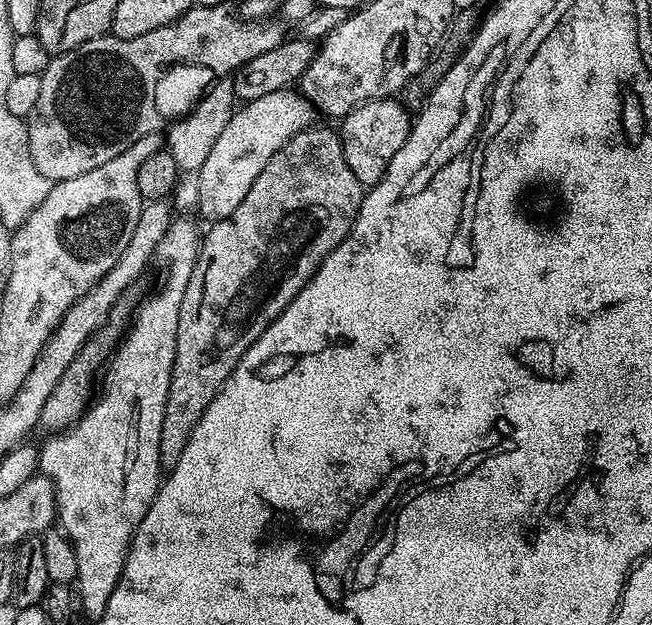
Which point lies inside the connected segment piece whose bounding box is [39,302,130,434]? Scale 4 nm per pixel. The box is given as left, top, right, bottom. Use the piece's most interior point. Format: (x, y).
(71, 397)

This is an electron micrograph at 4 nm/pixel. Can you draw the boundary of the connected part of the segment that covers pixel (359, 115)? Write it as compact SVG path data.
M396 98L372 100L343 117L341 124L344 125L338 128L342 150L346 154L346 162L350 162L350 170L354 170L354 178L358 178L360 184L371 186L382 179L390 166L390 158L402 150L413 123L409 109Z

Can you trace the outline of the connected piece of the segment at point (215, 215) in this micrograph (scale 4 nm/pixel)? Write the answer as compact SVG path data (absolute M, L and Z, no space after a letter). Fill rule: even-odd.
M296 90L265 94L263 98L241 103L233 111L226 130L222 130L218 142L214 142L214 150L210 150L206 162L202 162L196 180L198 205L208 222L230 218L230 214L238 210L238 202L246 198L250 186L254 186L254 178L266 170L266 162L270 162L290 138L313 127L312 116L312 105Z

